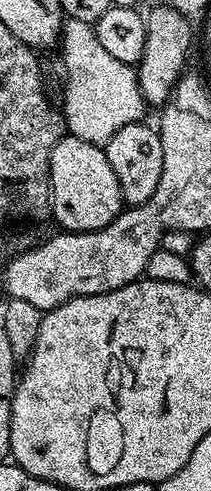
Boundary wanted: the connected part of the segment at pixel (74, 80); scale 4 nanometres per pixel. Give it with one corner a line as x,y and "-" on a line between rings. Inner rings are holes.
66,17
61,27
60,50
69,69
63,117
72,137
104,144
119,132
119,128
127,128
127,124
135,124
146,117
147,103
136,69
130,63
115,60
115,56
103,48
97,39
96,29
90,23

